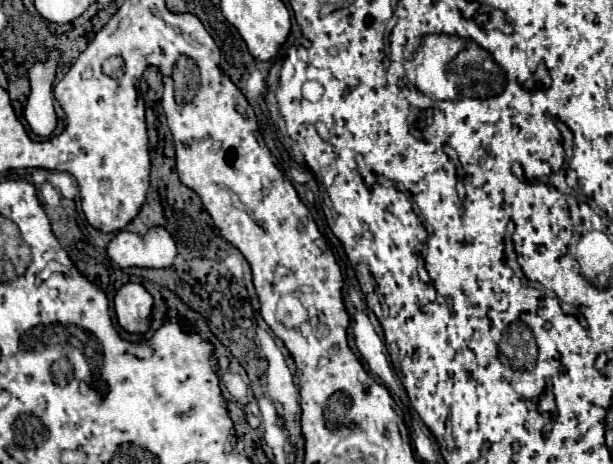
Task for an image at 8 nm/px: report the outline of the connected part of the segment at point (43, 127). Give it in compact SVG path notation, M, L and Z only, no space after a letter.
M55 53L45 63L35 63L29 69L31 95L25 107L25 119L31 131L39 137L51 137L57 127L57 115L53 107L51 83L55 79Z

